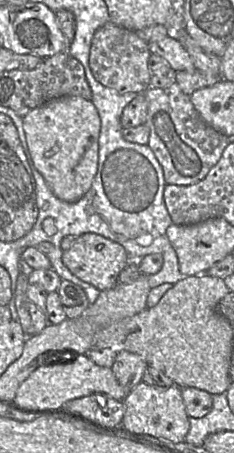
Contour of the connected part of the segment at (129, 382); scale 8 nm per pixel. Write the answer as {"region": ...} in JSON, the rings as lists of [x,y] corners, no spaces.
{"region":[[[128,351],[116,353],[111,370],[119,384],[125,389],[127,396],[140,382],[148,367],[146,361],[139,355]]]}

